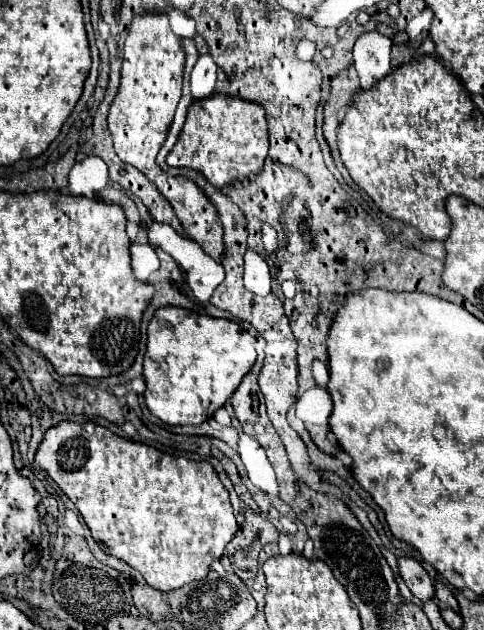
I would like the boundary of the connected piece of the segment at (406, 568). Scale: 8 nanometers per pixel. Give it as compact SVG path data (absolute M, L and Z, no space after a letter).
M401 557L399 559L399 575L403 577L405 585L409 587L409 591L419 599L419 601L429 601L435 595L433 589L433 581L427 575L427 571L421 567L419 561L415 561L413 557Z

